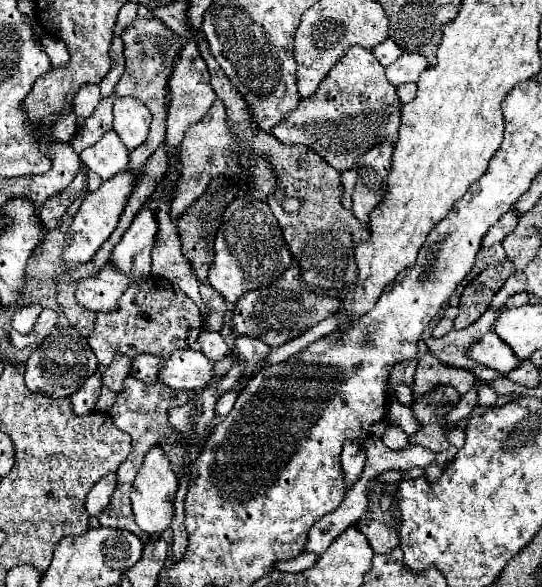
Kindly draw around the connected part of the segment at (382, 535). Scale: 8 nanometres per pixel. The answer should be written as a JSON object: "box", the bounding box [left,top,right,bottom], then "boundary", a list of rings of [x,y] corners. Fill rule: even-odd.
{"box":[358,500,400,554],"boundary":[[[372,500],[368,504],[368,510],[358,520],[358,530],[366,534],[372,550],[376,554],[386,554],[394,550],[400,544],[398,532],[400,532],[400,520],[392,516],[392,512],[386,512],[380,508],[380,500]]]}

